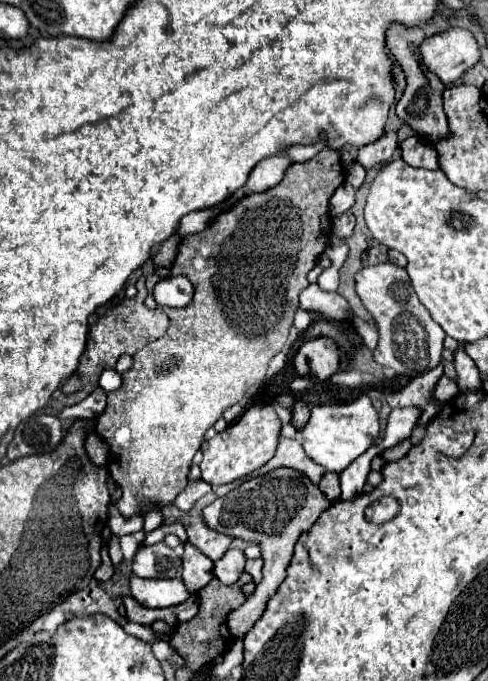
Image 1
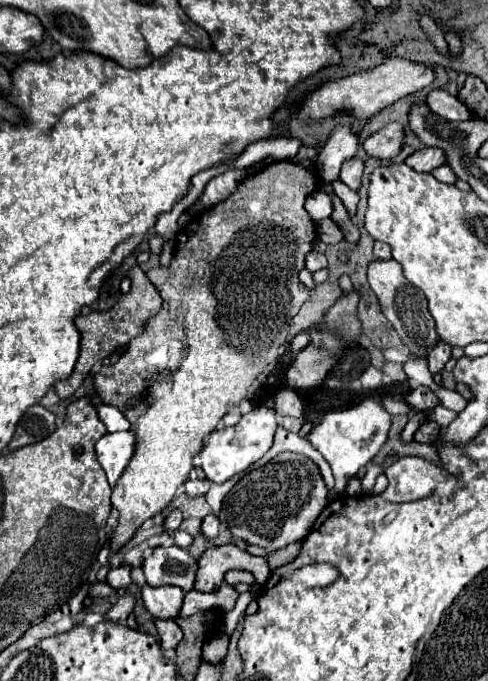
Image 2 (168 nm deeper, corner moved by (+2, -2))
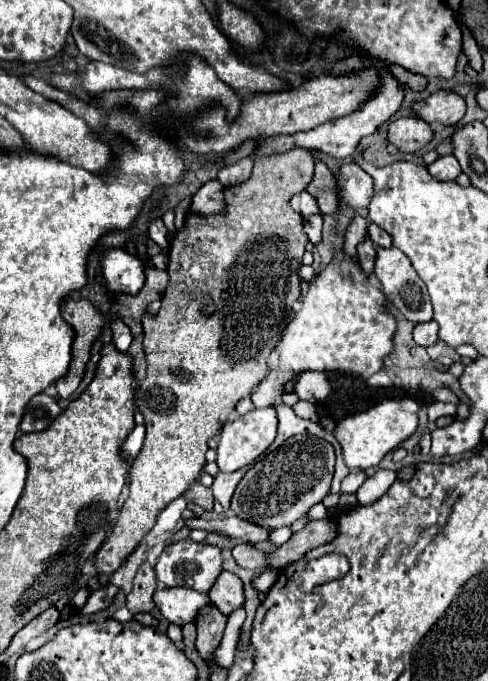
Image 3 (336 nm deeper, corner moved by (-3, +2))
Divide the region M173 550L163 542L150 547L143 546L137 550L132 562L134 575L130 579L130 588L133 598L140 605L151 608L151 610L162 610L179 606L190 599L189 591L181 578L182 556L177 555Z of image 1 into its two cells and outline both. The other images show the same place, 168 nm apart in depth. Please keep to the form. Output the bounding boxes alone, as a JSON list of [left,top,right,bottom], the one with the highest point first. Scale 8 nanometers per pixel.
[[132,542,182,579],[130,575,190,610]]

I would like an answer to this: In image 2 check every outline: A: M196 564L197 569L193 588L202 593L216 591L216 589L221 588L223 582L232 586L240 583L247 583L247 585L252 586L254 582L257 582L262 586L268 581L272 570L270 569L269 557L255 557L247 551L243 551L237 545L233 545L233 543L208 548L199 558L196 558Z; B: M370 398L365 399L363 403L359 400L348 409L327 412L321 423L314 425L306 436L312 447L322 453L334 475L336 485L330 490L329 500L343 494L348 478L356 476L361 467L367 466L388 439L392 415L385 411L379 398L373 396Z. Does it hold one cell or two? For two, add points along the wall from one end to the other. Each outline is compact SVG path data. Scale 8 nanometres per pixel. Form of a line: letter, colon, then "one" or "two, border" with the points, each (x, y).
A: two, border (224, 581), (223, 575), (232, 568), (247, 570), (252, 575), (254, 581)
B: one

